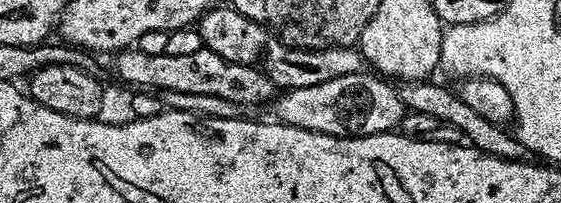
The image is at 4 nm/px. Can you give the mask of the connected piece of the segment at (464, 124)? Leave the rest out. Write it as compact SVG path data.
M405 80L400 83L400 102L406 111L414 110L423 112L425 116L431 116L438 124L445 122L449 126L454 126L462 134L464 141L477 150L487 152L491 156L499 156L503 160L515 160L516 162L528 162L531 155L529 149L516 138L512 133L505 131L504 125L483 120L468 104L463 104L460 93L448 90L445 86L440 86L434 80Z

